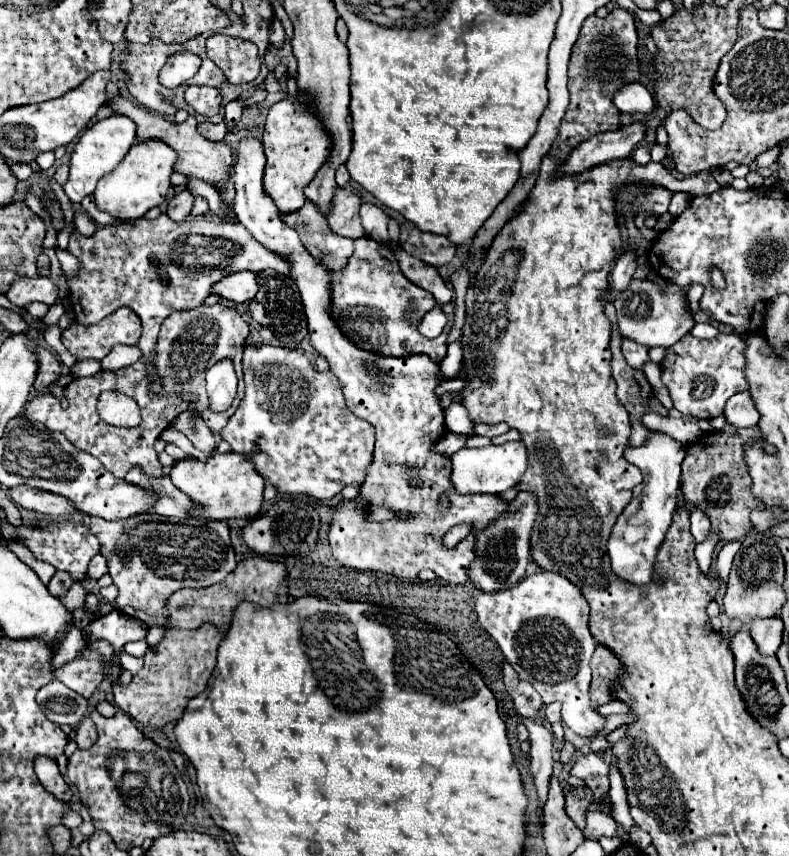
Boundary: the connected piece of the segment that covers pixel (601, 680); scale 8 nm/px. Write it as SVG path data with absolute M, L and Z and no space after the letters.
M600 643L594 651L590 667L592 667L590 701L592 701L592 709L598 709L600 705L606 705L616 699L612 687L618 683L616 677L620 677L624 673L624 667L622 667L620 659L616 657L616 653Z

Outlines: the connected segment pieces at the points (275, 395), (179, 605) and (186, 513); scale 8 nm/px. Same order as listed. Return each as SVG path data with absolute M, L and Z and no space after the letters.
M248 345L244 349L244 381L246 395L222 429L222 439L230 443L232 451L246 453L248 445L258 443L260 455L252 461L264 479L268 479L278 493L286 495L310 495L316 499L336 497L344 485L360 485L364 481L364 469L372 461L374 431L364 419L358 419L344 403L342 389L332 371L316 371L302 351L274 347L274 345Z
M252 557L238 563L236 571L228 575L222 583L206 587L206 589L180 589L172 593L166 601L168 619L166 627L170 629L198 629L200 625L216 625L222 633L226 625L230 625L230 615L240 601L252 601L258 605L274 605L286 603L288 587L286 587L286 567L278 561L270 561L264 557Z
M132 467L124 479L128 483L136 483L136 485L140 485L144 489L160 493L160 499L150 509L150 513L184 519L184 517L190 517L190 511L196 507L194 503L190 503L190 499L178 487L174 487L174 483L168 479L168 475L160 475L159 478L150 477L140 467L138 469Z

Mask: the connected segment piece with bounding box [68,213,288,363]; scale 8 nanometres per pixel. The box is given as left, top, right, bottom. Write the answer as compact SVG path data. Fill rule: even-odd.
M162 213L158 219L138 219L134 225L106 225L90 237L74 229L68 249L76 253L82 263L78 279L70 283L70 305L74 309L76 321L82 325L92 325L118 307L130 307L140 317L144 327L138 343L144 363L148 363L156 355L156 339L162 321L174 311L194 309L202 305L204 299L210 295L212 285L216 285L220 279L244 269L272 269L276 273L288 275L288 263L276 259L272 251L252 239L246 227L242 227L240 223L218 223L218 227L212 227L212 221L204 217L176 223ZM190 235L206 237L208 247L192 245L188 241ZM206 255L210 259L204 265L202 257ZM212 255L234 255L234 269L220 267L220 263L216 263Z

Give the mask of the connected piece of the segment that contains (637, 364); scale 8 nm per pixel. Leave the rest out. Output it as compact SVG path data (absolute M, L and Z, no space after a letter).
M622 339L622 353L624 353L624 359L628 361L628 365L632 369L644 371L644 365L648 363L648 347L644 347L636 341Z

